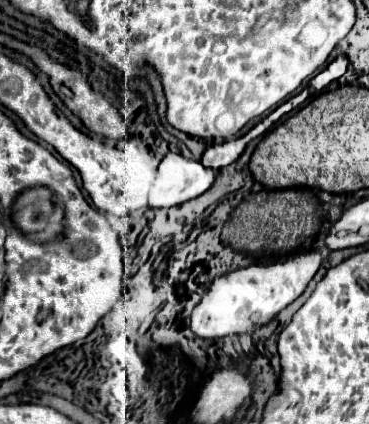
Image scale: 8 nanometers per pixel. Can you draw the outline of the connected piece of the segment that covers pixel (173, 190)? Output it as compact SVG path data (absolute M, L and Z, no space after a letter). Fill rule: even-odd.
M169 153L165 155L165 159L159 163L157 167L157 177L153 181L153 187L149 191L149 207L151 209L167 209L167 207L175 207L181 205L189 199L195 199L199 195L203 195L215 181L215 171L203 167L199 161L193 159L185 159L179 153Z

